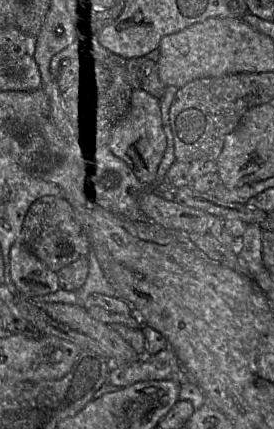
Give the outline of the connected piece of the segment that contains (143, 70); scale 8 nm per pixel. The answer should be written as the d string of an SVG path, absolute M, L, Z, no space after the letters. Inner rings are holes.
M139 56L122 59L131 89L141 89L161 99L167 86L159 78L156 62Z

